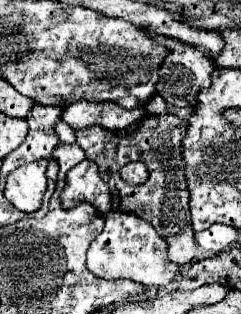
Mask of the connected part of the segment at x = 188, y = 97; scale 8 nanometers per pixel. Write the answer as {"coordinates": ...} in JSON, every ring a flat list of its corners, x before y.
{"coordinates":[[151,35,151,37,157,43,167,45,171,49,169,59,161,65,161,71,159,71,157,93,161,97,165,97,171,107,195,107,199,91,209,89,209,85,211,85,213,71,217,69,215,61,209,55,205,55,203,51,199,51,195,47,189,47,189,45,181,43,181,41,177,41,177,39,161,39,161,35]]}

